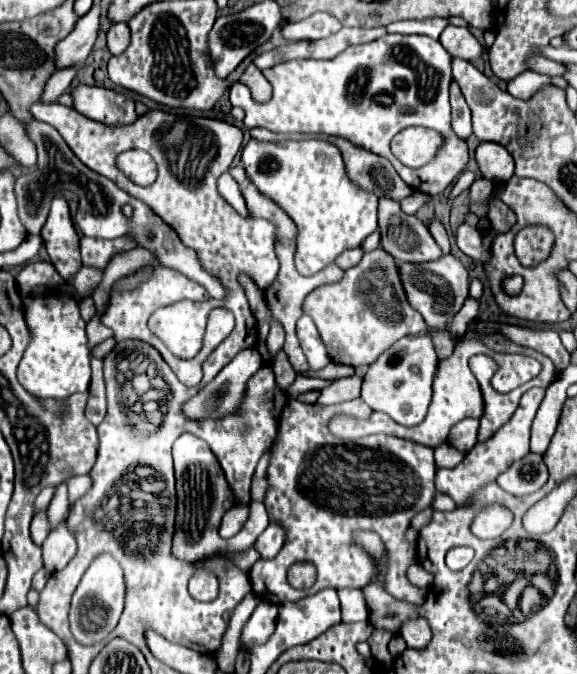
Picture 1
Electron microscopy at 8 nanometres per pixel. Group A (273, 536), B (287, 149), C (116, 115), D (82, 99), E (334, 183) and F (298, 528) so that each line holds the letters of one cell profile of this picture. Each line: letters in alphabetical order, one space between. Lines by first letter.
A
B E
C D
F

